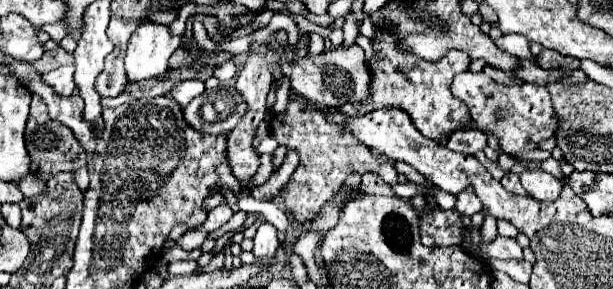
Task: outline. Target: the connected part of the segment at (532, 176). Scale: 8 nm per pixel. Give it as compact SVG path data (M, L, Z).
M524 169L520 173L520 181L522 187L528 191L528 195L536 201L556 201L556 197L560 197L562 183L546 171Z

